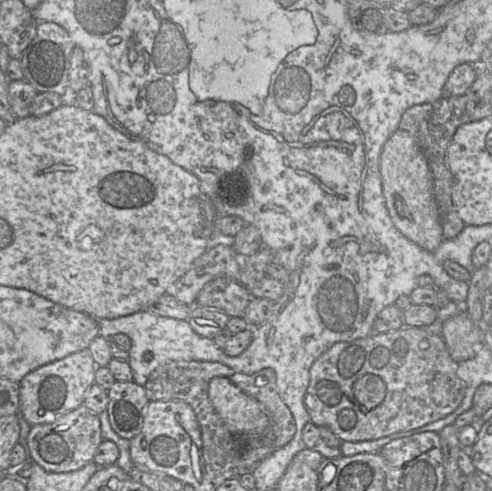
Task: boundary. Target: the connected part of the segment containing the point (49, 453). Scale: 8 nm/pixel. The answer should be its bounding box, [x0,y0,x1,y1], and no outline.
[27,405,102,472]

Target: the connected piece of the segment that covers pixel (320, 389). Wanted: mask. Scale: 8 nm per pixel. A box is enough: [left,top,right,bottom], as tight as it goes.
[306,326,465,442]

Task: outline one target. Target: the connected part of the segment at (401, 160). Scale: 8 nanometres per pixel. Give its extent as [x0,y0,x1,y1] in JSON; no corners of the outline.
[380,128,444,252]

